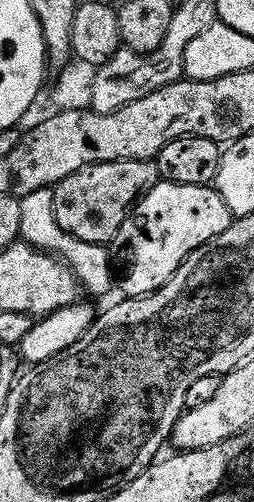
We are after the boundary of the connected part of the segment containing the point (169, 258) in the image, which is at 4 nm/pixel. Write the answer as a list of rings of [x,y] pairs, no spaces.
[[[158,180],[133,207],[115,232],[111,246],[117,249],[115,258],[129,266],[116,279],[115,286],[125,296],[150,294],[158,290],[179,268],[179,264],[195,248],[219,236],[229,226],[231,215],[227,204],[212,185],[192,186]]]

